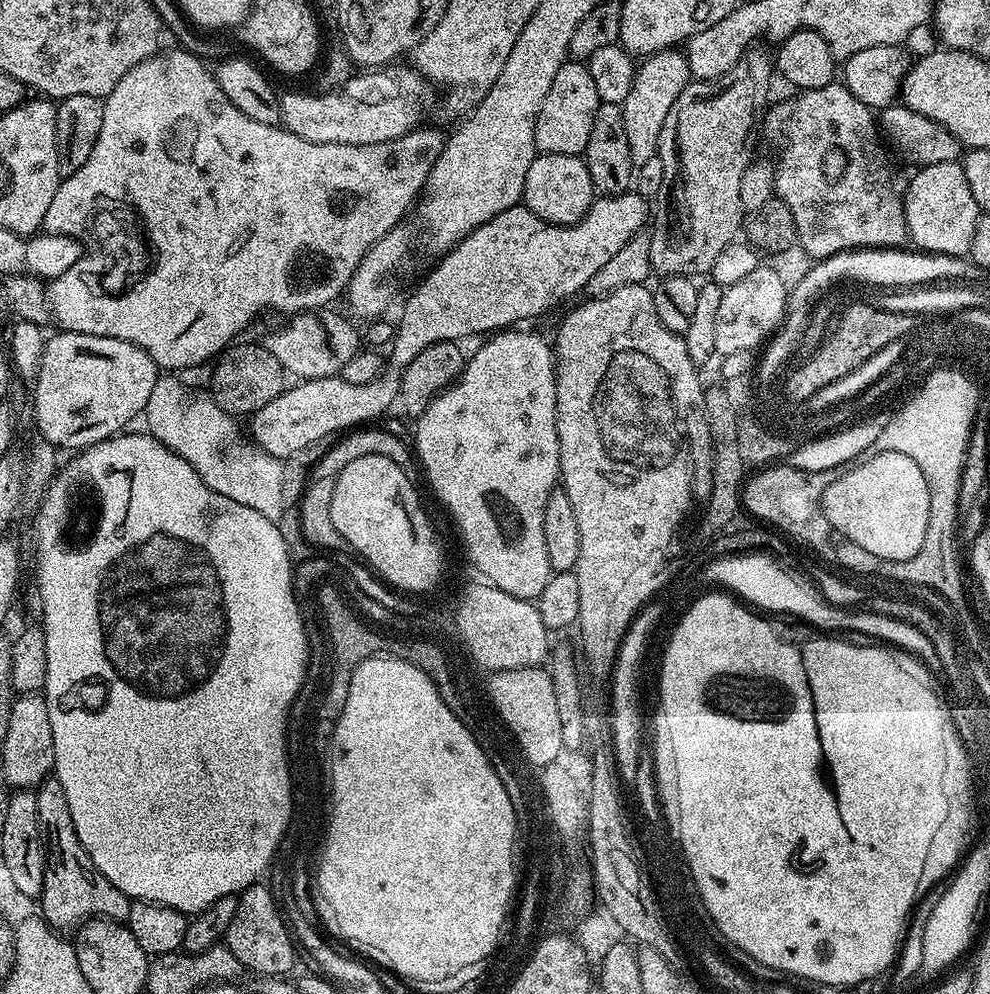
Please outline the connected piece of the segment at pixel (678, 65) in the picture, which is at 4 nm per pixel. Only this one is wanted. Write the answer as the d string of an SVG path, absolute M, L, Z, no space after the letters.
M676 48L655 52L653 56L639 61L630 94L626 94L622 105L622 122L626 122L626 142L630 145L630 158L633 165L650 162L658 150L658 138L662 134L662 122L670 114L670 106L678 102L678 94L693 79L688 65L688 57Z

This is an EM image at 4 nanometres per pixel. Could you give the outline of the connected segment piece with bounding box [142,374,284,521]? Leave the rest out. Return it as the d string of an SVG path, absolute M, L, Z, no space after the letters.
M161 375L154 382L154 390L150 390L150 402L146 402L142 413L142 420L145 420L147 431L156 440L168 447L172 452L183 456L194 466L194 470L206 482L206 486L216 488L218 491L234 498L234 502L242 502L242 506L250 506L250 510L258 510L266 518L279 521L284 507L282 506L282 482L284 481L284 465L281 457L271 456L266 450L257 448L255 443L247 442L240 437L240 428L237 417L223 412L216 403L207 395L191 396L188 388L182 381L176 380L175 375Z

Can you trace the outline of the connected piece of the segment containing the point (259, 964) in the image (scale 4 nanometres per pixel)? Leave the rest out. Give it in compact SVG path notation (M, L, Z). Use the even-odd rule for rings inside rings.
M264 882L251 884L245 892L239 893L238 910L228 927L226 937L228 949L238 958L241 969L257 972L260 978L284 978L296 964L297 945L289 925L284 925L280 908Z

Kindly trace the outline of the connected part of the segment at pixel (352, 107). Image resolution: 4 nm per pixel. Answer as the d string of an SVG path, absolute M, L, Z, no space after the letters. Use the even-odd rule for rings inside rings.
M381 66L363 74L353 74L341 88L321 91L321 96L283 93L280 96L280 124L298 134L298 138L306 138L306 142L362 146L405 136L423 121L420 119L432 104L434 88L415 68L396 67L400 66Z

